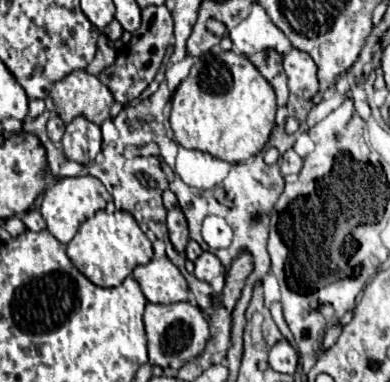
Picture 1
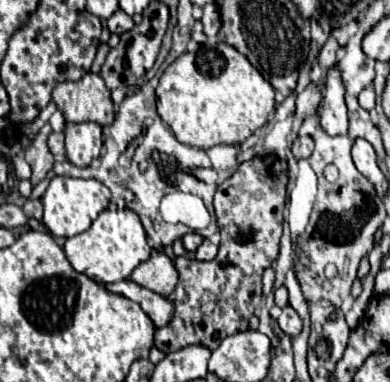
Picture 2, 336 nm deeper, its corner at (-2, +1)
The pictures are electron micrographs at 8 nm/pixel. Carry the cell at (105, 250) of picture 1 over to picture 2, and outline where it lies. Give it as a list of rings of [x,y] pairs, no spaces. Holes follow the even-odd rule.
[[[105,209],[93,221],[93,225],[65,241],[65,255],[75,271],[85,273],[97,283],[115,283],[131,275],[131,271],[149,259],[151,247],[147,245],[147,235],[141,219],[131,209]]]

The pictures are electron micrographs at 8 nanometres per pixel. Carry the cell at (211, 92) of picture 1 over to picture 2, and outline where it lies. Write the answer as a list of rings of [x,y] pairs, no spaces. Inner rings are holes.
[[[225,43],[217,45],[203,45],[197,53],[183,53],[175,59],[161,75],[157,85],[157,113],[159,117],[173,129],[175,137],[199,149],[209,149],[213,145],[237,145],[253,135],[255,129],[267,123],[269,111],[275,109],[275,91],[269,81],[241,55],[237,49]]]

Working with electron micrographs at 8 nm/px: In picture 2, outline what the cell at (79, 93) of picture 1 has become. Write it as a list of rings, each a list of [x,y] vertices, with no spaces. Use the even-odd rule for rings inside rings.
[[[87,73],[79,81],[59,83],[53,89],[53,101],[65,115],[67,123],[93,121],[99,125],[111,125],[115,119],[109,89],[95,73]]]

